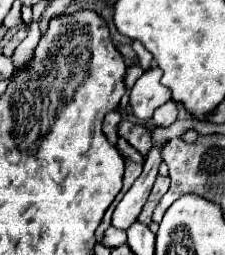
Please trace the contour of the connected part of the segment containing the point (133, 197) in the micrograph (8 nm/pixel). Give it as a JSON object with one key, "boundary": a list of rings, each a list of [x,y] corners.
{"boundary":[[[151,149],[149,157],[147,157],[147,161],[143,165],[143,173],[139,175],[135,185],[125,193],[125,197],[121,199],[121,203],[113,211],[111,225],[115,229],[127,231],[137,221],[137,217],[139,217],[139,213],[141,213],[149,193],[151,193],[153,181],[157,177],[159,163],[161,163],[161,149]]]}

